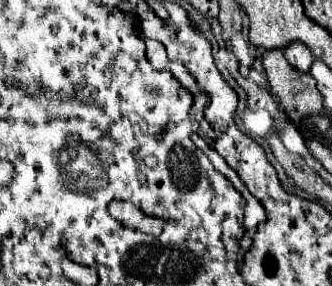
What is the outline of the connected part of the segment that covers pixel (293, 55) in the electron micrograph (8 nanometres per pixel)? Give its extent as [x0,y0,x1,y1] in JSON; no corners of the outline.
[282,41,314,71]

